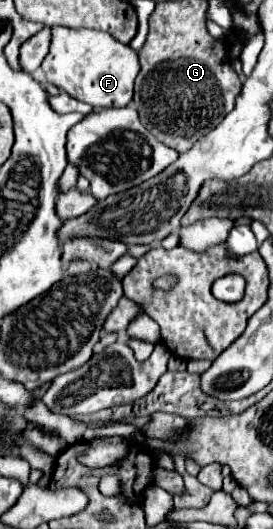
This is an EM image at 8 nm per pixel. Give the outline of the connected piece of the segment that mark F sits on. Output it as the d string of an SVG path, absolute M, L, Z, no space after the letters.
M53 27L51 51L43 61L47 81L69 93L73 99L97 107L125 107L133 97L133 83L139 73L137 53L103 31Z

